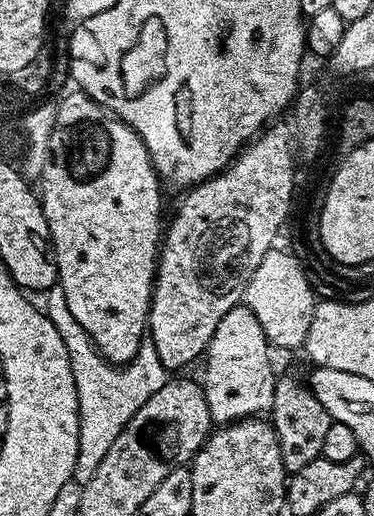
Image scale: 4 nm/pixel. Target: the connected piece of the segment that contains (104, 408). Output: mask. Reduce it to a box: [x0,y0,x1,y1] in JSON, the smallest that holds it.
[43,283,169,487]

